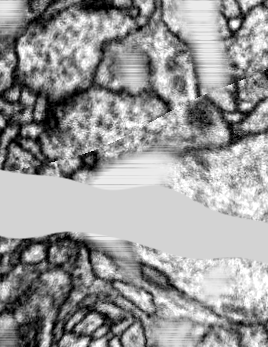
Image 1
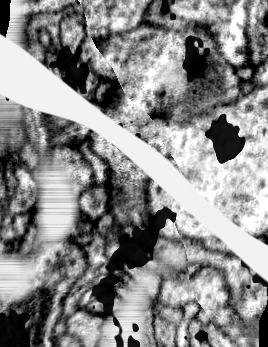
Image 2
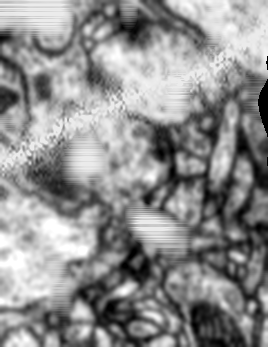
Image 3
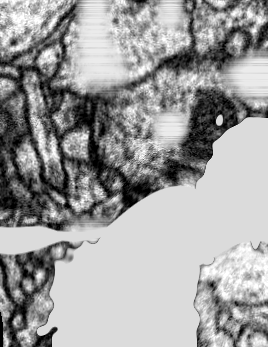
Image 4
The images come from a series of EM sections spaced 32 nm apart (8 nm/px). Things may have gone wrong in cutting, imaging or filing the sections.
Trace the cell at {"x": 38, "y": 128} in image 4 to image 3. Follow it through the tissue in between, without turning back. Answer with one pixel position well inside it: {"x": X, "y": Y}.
{"x": 220, "y": 162}

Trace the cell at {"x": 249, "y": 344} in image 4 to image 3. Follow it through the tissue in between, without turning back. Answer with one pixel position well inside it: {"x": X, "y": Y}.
{"x": 18, "y": 346}

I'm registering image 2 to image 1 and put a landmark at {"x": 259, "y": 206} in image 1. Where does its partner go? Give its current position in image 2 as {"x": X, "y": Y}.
{"x": 264, "y": 154}

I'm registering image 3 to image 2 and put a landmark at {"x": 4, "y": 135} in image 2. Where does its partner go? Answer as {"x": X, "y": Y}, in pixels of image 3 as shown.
{"x": 253, "y": 163}

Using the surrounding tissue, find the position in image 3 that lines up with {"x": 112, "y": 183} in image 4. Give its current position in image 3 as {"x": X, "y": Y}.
{"x": 155, "y": 203}

